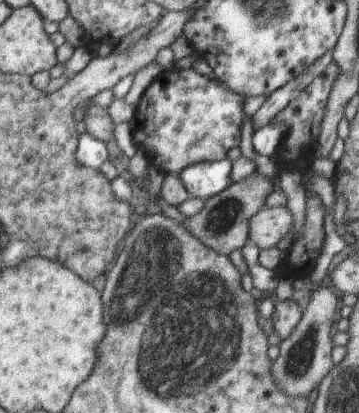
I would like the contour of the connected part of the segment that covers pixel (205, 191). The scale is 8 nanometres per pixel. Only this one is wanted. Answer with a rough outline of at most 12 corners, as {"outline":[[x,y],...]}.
{"outline":[[232,162],[190,165],[179,177],[205,200],[233,184]]}

